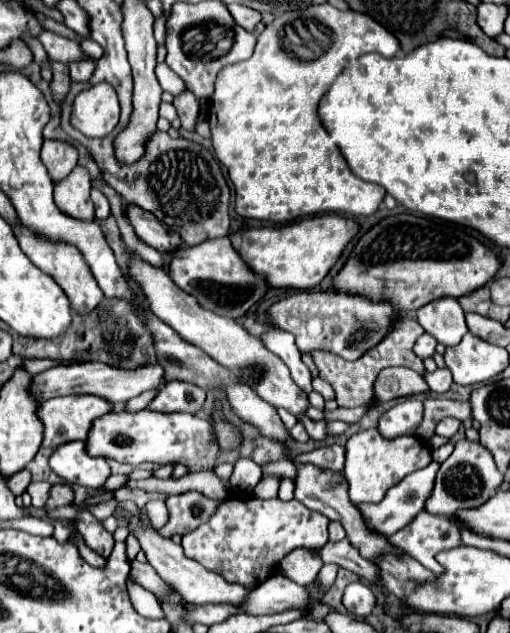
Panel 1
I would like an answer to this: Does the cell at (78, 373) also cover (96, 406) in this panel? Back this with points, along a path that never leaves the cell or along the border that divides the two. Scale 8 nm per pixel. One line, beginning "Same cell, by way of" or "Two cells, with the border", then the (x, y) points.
Two cells, with the border (42, 403), (51, 398), (71, 394), (94, 394), (114, 403)

